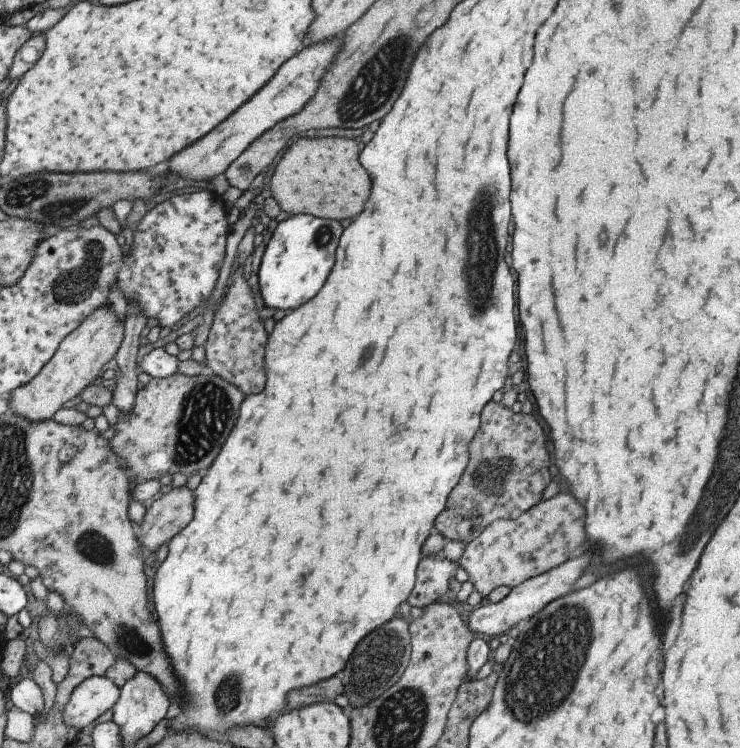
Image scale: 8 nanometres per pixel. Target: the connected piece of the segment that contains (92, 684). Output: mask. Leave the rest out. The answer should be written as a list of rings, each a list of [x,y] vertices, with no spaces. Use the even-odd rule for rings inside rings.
[[[106,675],[91,676],[74,687],[63,710],[65,725],[81,730],[118,702],[121,689]]]

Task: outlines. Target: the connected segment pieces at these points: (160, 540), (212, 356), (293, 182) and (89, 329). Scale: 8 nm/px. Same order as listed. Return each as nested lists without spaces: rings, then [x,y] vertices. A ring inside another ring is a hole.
[[[186,486],[173,487],[147,508],[137,528],[137,541],[145,553],[156,552],[190,524],[194,499],[195,494]]]
[[[244,276],[233,278],[233,284],[226,290],[213,312],[208,339],[203,344],[207,358],[207,370],[237,386],[246,396],[258,394],[258,392],[264,390],[264,380],[266,380],[266,376],[264,376],[264,356],[269,334],[264,329],[264,321],[258,315],[259,311],[254,301],[254,295],[252,295],[252,288],[248,285],[246,278]]]
[[[301,137],[291,146],[288,146],[280,162],[276,164],[272,178],[270,179],[270,190],[272,197],[278,203],[281,210],[288,214],[312,214],[320,218],[352,218],[354,214],[360,214],[364,208],[366,198],[370,196],[370,176],[358,162],[360,148],[354,140],[346,140],[340,137],[308,138]],[[298,186],[310,190],[312,196],[322,194],[320,200],[312,200],[312,206],[300,206],[296,208],[296,192]]]
[[[112,307],[93,310],[60,344],[54,356],[25,386],[8,397],[10,413],[26,420],[52,419],[59,408],[78,400],[79,394],[100,374],[102,366],[114,358],[125,337],[125,324]]]

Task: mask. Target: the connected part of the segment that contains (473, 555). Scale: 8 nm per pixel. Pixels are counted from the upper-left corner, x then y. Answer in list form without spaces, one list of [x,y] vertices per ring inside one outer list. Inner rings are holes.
[[[558,494],[539,502],[514,520],[495,520],[482,534],[466,545],[459,565],[466,570],[469,581],[483,598],[498,587],[513,589],[529,578],[552,570],[588,548],[584,534],[584,508],[570,496]]]

